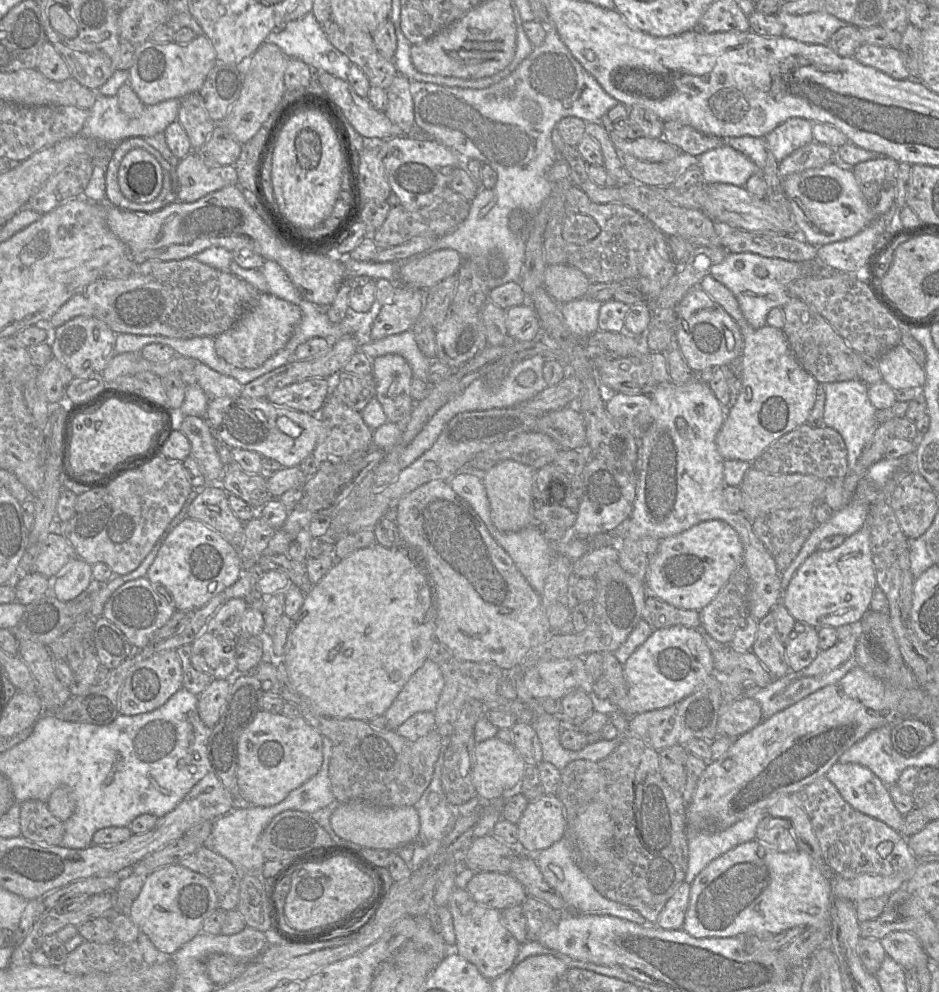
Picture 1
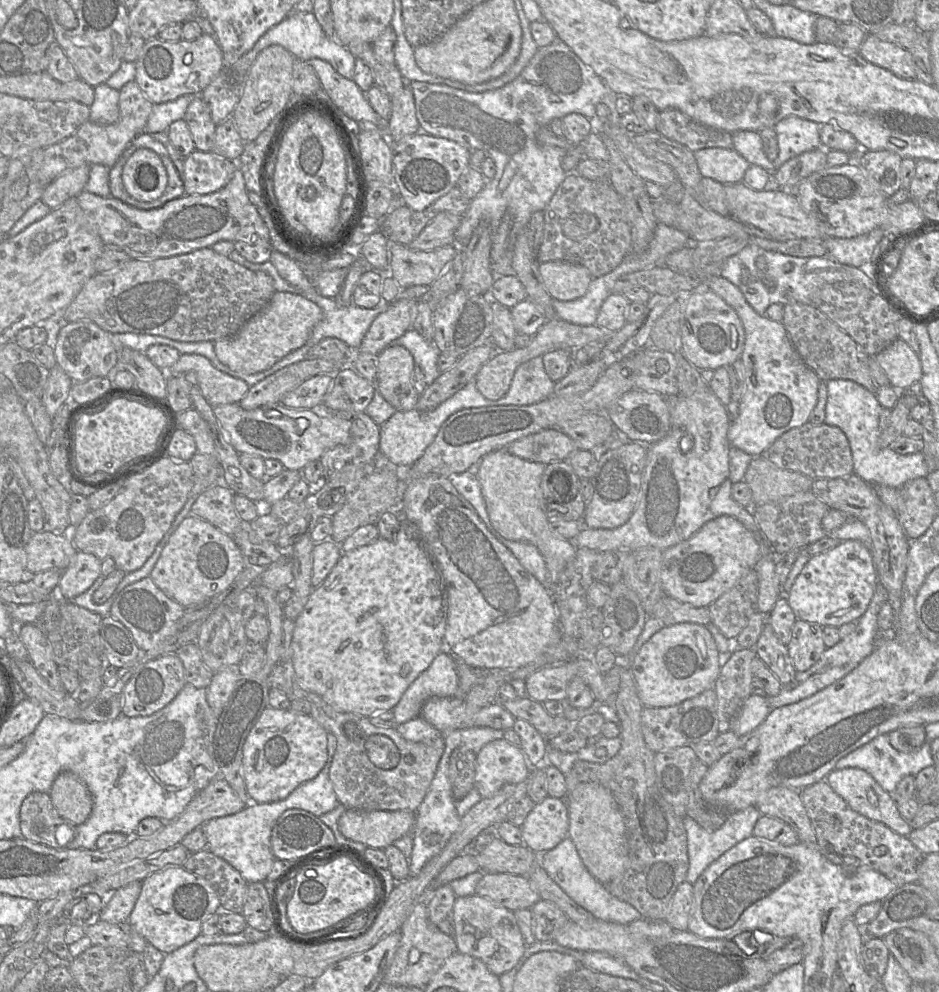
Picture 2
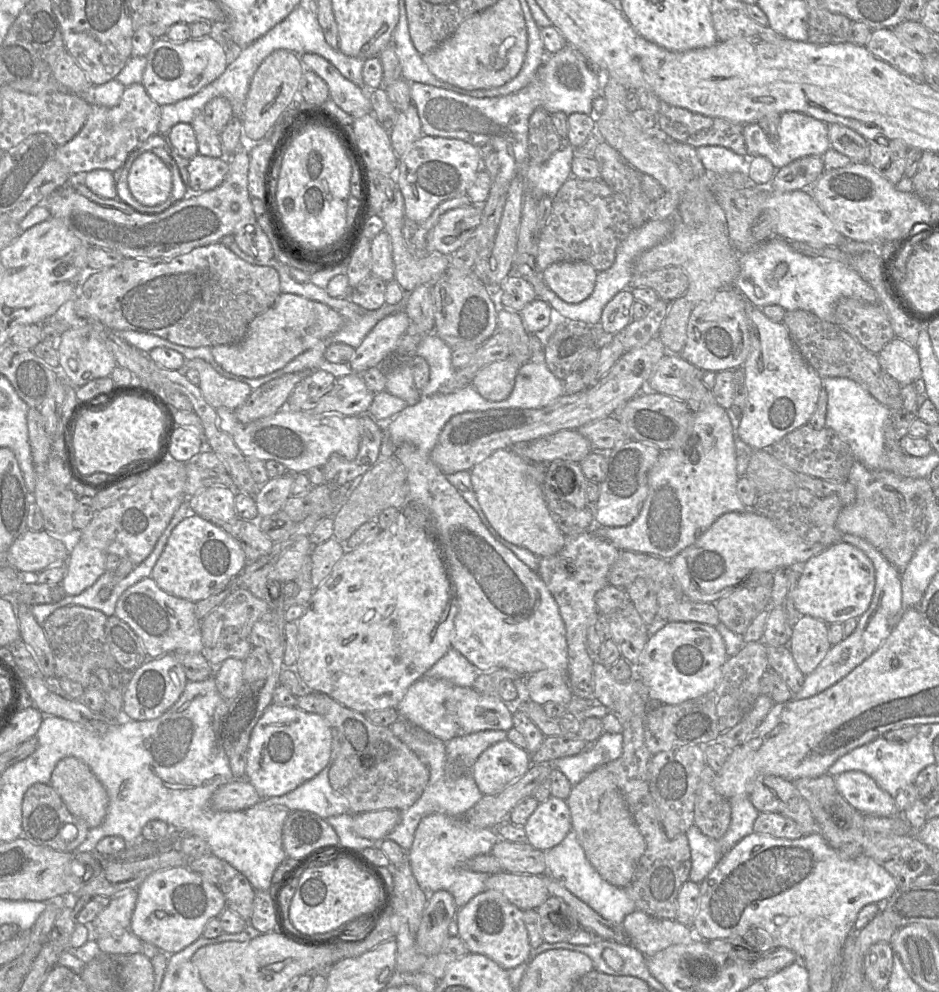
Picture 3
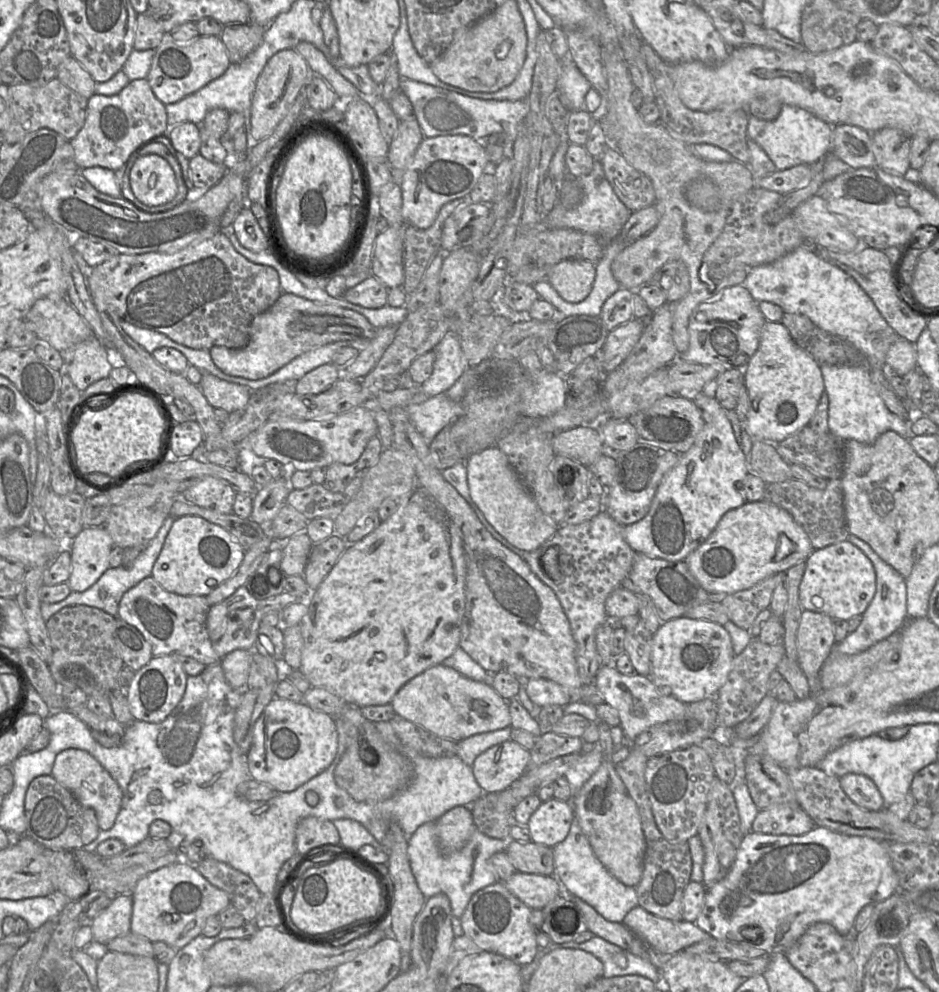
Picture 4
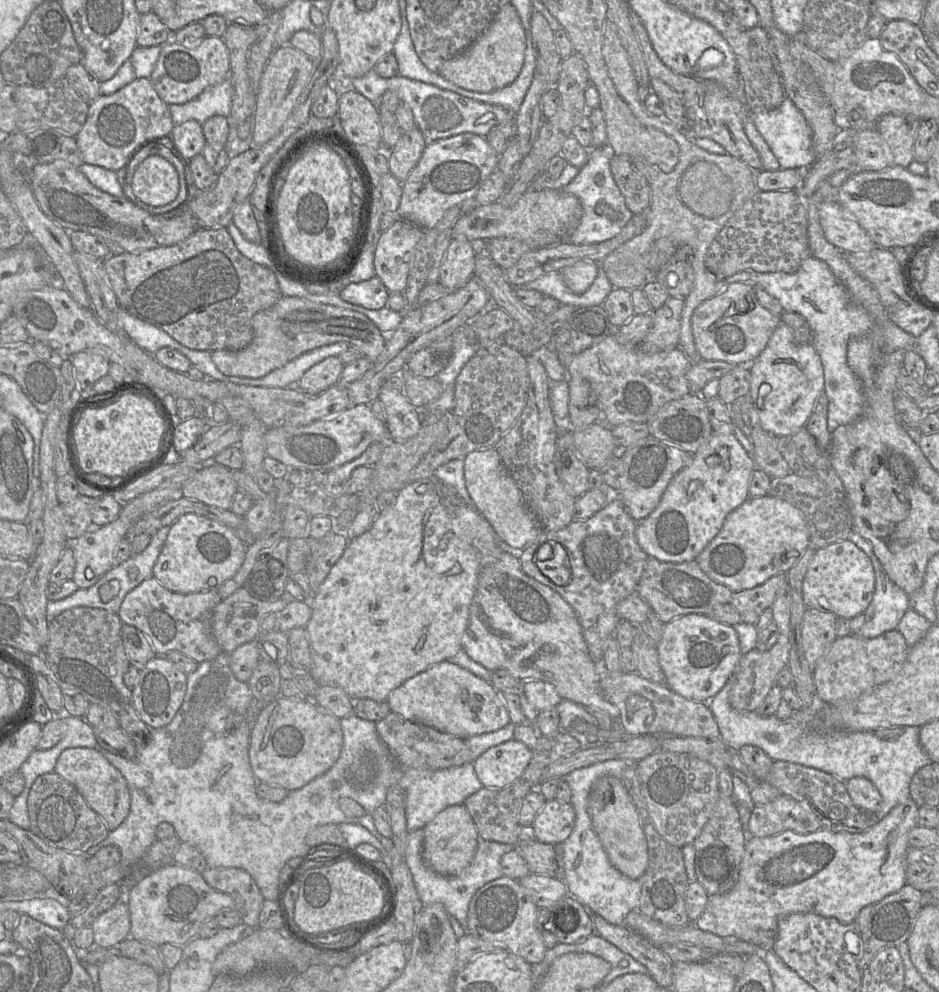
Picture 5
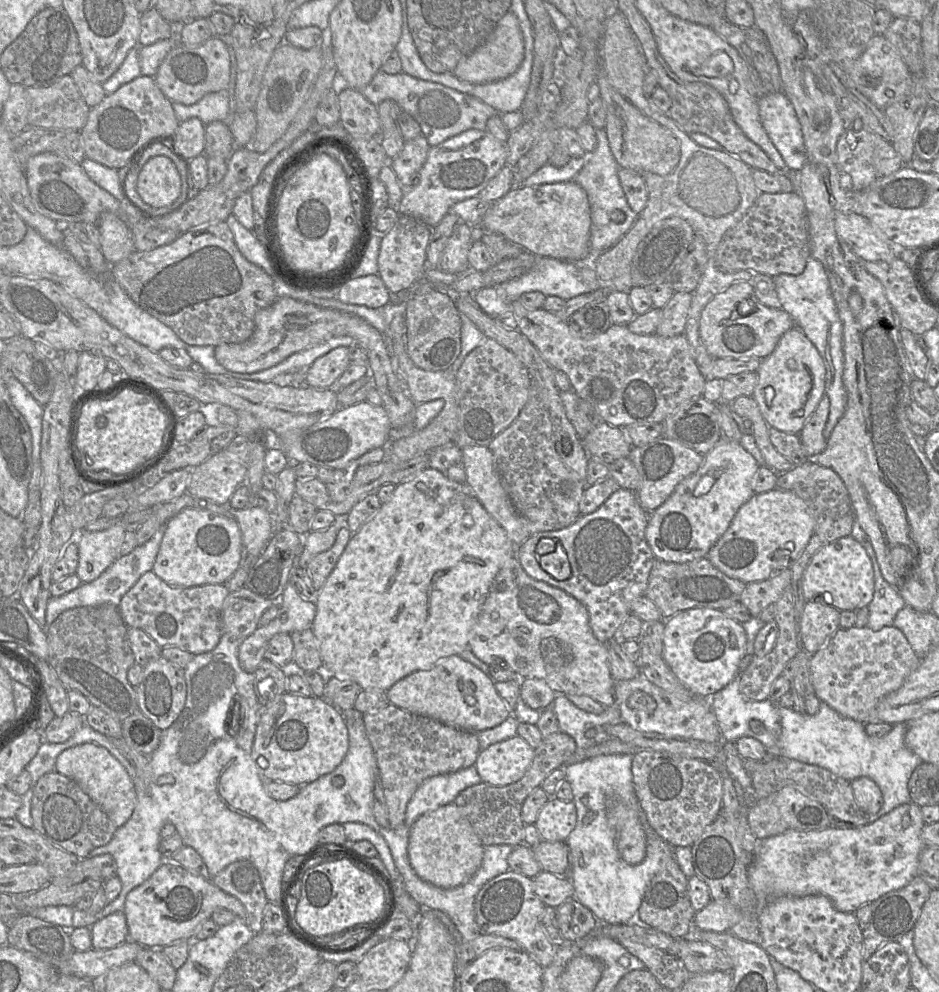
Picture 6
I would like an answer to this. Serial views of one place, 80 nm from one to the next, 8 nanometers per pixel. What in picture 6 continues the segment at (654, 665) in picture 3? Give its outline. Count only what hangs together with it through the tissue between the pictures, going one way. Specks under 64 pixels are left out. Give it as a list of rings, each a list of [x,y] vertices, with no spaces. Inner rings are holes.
[[[711,608],[687,609],[664,621],[662,658],[692,695],[710,698],[737,675],[740,661],[747,653],[742,623]]]

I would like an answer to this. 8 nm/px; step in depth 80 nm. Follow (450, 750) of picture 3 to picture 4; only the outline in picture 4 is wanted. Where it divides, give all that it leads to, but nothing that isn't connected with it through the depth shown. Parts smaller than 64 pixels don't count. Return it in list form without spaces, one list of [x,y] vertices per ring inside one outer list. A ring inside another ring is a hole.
[[[512,727],[470,736],[457,742],[456,756],[472,766],[475,759],[490,747],[508,741]]]

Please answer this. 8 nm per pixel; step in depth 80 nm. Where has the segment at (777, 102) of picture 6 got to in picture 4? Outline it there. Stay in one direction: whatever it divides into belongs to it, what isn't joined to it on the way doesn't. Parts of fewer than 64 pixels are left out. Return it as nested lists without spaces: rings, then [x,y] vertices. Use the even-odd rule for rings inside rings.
[[[783,105],[779,116],[773,121],[749,116],[747,137],[766,152],[777,170],[800,164],[812,165],[830,153],[832,148],[832,126],[808,111],[790,105]]]

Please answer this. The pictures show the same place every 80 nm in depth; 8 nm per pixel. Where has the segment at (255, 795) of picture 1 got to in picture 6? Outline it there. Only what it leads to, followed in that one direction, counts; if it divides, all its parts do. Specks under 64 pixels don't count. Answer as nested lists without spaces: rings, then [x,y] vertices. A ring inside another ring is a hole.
[[[284,693],[275,703],[263,708],[252,746],[252,760],[265,781],[299,787],[334,771],[349,748],[344,714],[323,697],[304,697]]]

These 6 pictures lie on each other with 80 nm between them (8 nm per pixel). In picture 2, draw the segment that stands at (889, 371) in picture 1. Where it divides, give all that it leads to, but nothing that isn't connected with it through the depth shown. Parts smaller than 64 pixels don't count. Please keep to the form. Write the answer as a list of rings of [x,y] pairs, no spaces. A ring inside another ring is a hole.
[[[900,338],[871,357],[875,357],[894,388],[905,388],[921,379],[922,367],[919,354]]]

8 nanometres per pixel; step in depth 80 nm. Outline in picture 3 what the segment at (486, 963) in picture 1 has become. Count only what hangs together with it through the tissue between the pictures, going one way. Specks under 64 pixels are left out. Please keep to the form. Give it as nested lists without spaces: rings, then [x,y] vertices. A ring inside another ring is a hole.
[[[484,890],[457,909],[458,936],[470,952],[483,954],[502,968],[511,970],[524,963],[532,949],[523,920],[523,910],[495,890]]]

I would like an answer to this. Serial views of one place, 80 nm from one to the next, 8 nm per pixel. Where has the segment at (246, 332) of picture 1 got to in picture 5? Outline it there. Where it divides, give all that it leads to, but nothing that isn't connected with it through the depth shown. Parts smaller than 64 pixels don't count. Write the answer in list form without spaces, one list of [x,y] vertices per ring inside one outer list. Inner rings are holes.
[[[283,295],[273,306],[253,316],[252,328],[253,340],[246,348],[211,352],[220,372],[227,376],[261,378],[307,351],[336,342],[348,342],[374,363],[387,340],[387,335],[360,312]]]

